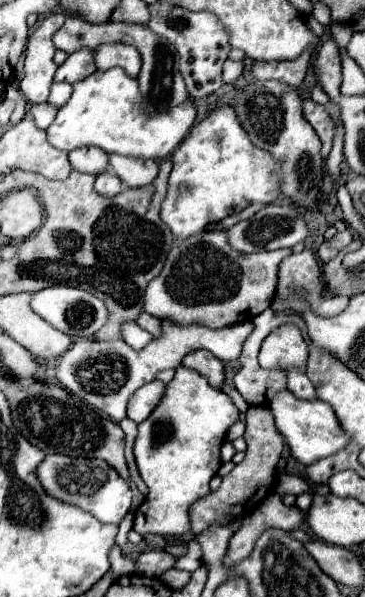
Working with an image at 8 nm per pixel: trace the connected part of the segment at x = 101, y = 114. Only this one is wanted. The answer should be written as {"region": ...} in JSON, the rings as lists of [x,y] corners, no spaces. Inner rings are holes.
{"region":[[[122,67],[96,71],[90,77],[74,83],[74,93],[70,101],[58,109],[54,123],[48,127],[48,141],[62,151],[74,151],[78,147],[100,147],[106,153],[162,161],[170,157],[170,153],[180,145],[182,137],[186,137],[190,127],[194,125],[194,101],[188,99],[178,107],[170,107],[170,111],[160,111],[158,119],[144,115],[138,107],[140,101],[142,95],[138,79],[126,75]]]}

